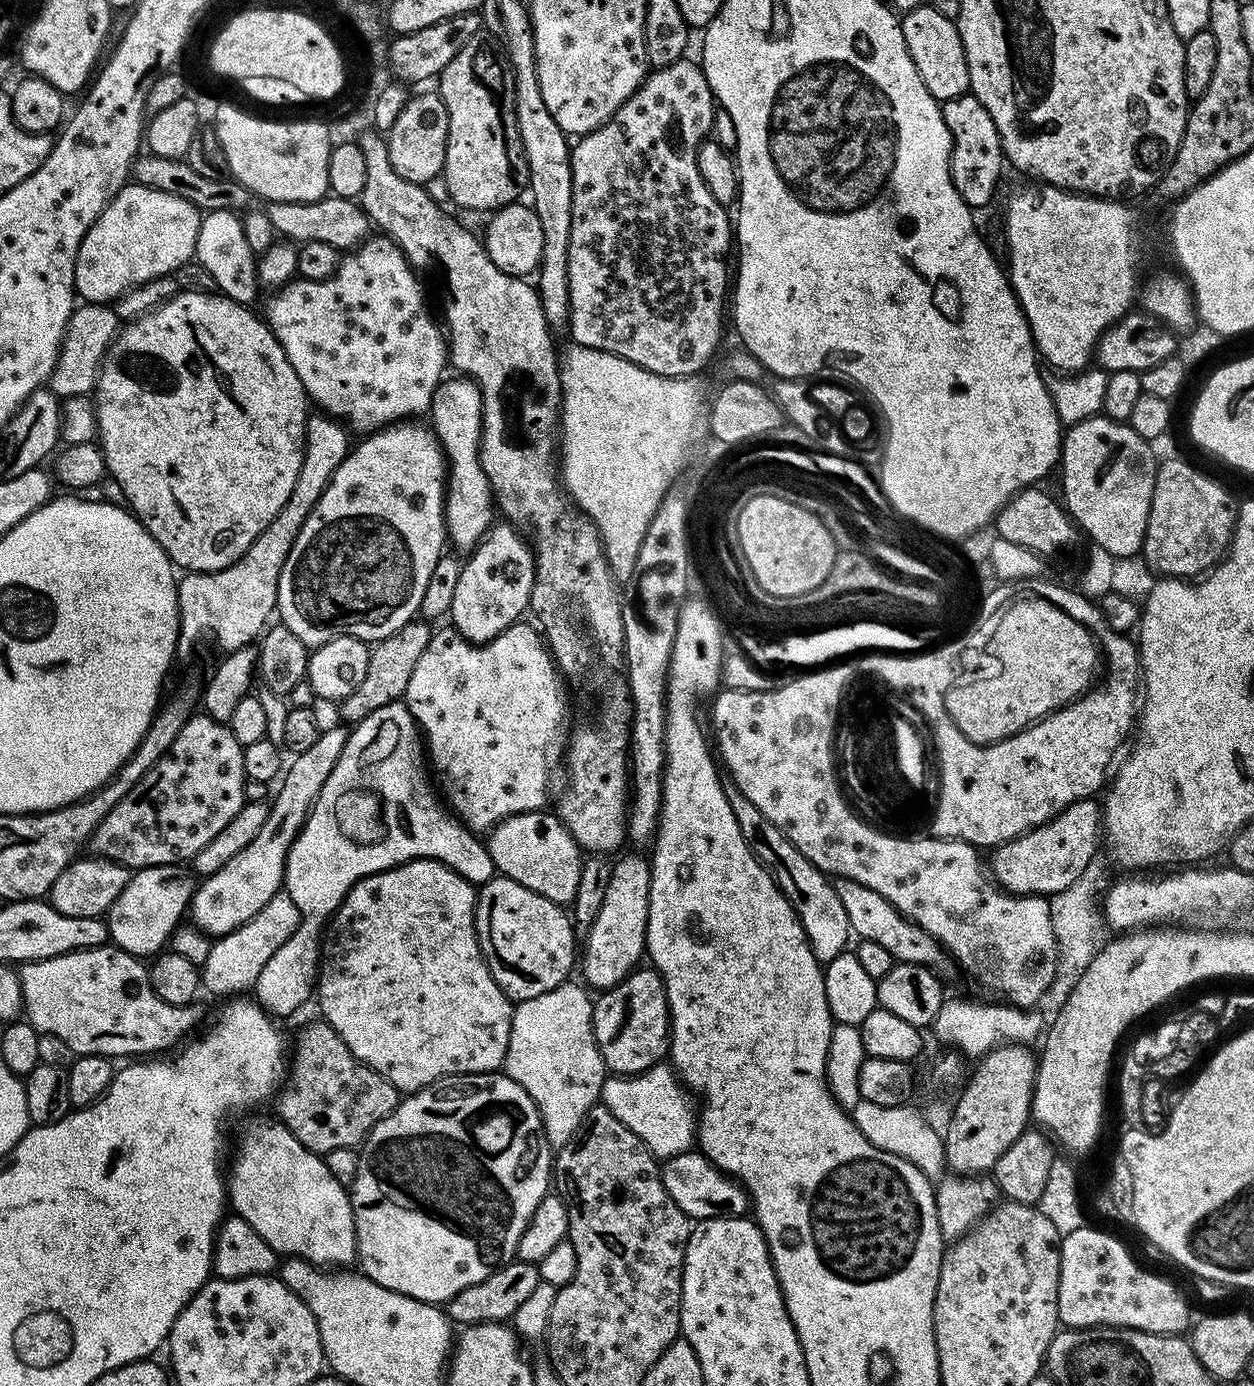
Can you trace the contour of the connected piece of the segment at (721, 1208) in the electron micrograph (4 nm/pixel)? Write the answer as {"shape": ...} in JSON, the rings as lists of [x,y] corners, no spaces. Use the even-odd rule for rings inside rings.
{"shape":[[[699,1150],[667,1157],[660,1170],[660,1180],[666,1186],[670,1198],[674,1198],[678,1210],[685,1212],[693,1222],[714,1219],[716,1216],[743,1217],[750,1208],[750,1197],[744,1185],[713,1166]]]}

